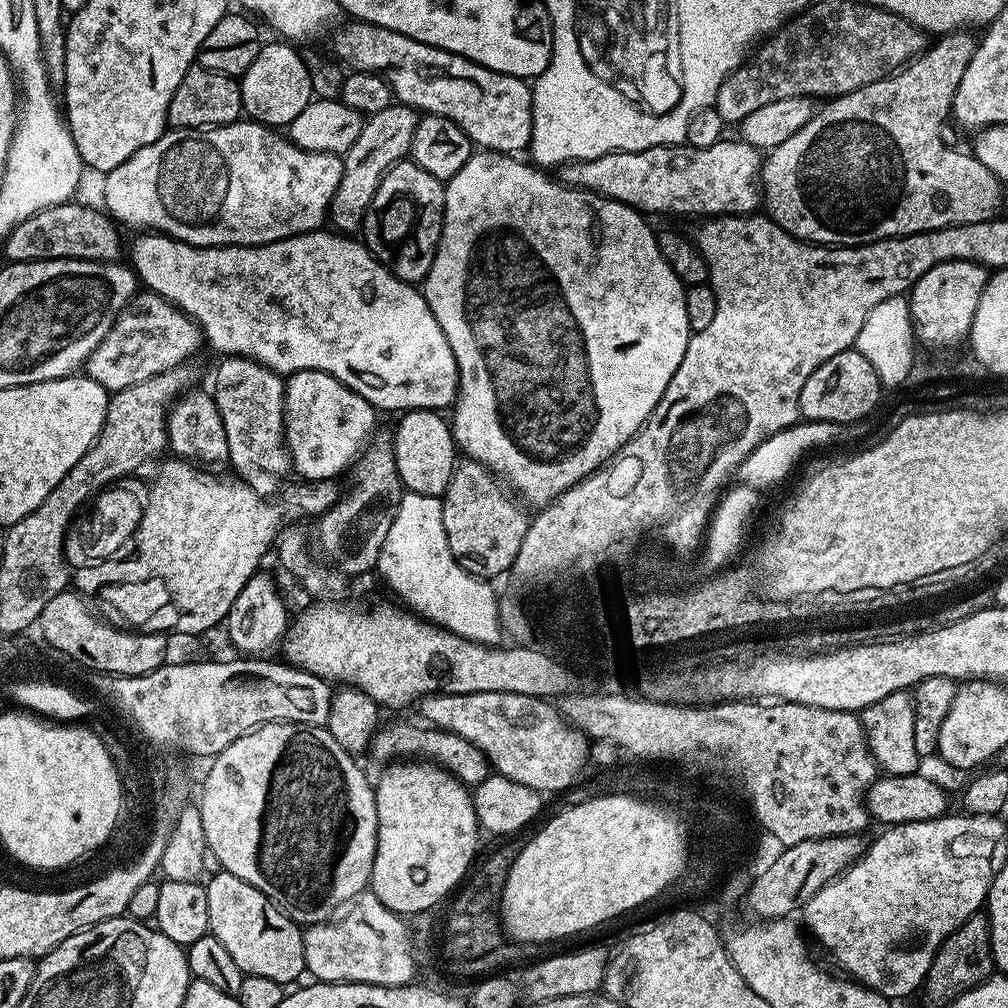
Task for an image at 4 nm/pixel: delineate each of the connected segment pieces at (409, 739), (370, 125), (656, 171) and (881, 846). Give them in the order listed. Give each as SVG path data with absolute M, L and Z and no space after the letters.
M385 723L383 726L377 728L375 736L372 737L370 756L373 756L376 760L400 762L405 758L419 758L421 761L431 762L441 768L445 768L469 786L486 782L486 778L490 775L490 765L486 754L482 754L482 750L478 746L474 746L474 742L466 742L466 738L462 738L458 734L445 732L444 729L435 726L423 726L424 728L419 728L416 724L387 724Z
M394 102L386 106L386 110L378 110L378 114L365 119L362 134L358 134L354 146L343 153L342 182L338 182L338 190L328 207L328 220L337 233L356 234L361 231L364 215L368 213L370 202L374 202L374 194L382 178L399 160L411 153L414 130L420 118L421 113L409 104Z
M725 138L714 146L689 148L663 144L637 152L611 152L593 160L575 160L559 169L558 179L570 188L582 188L628 204L641 214L669 212L672 216L746 216L755 213L762 204L762 152L739 138Z
M945 814L933 820L885 827L884 833L867 845L864 855L851 868L831 884L822 886L802 909L807 931L820 939L822 947L832 951L833 958L845 968L843 971L887 1000L899 1002L915 988L917 991L945 938L985 907L997 870L996 851L1004 840L1003 819L959 815Z

